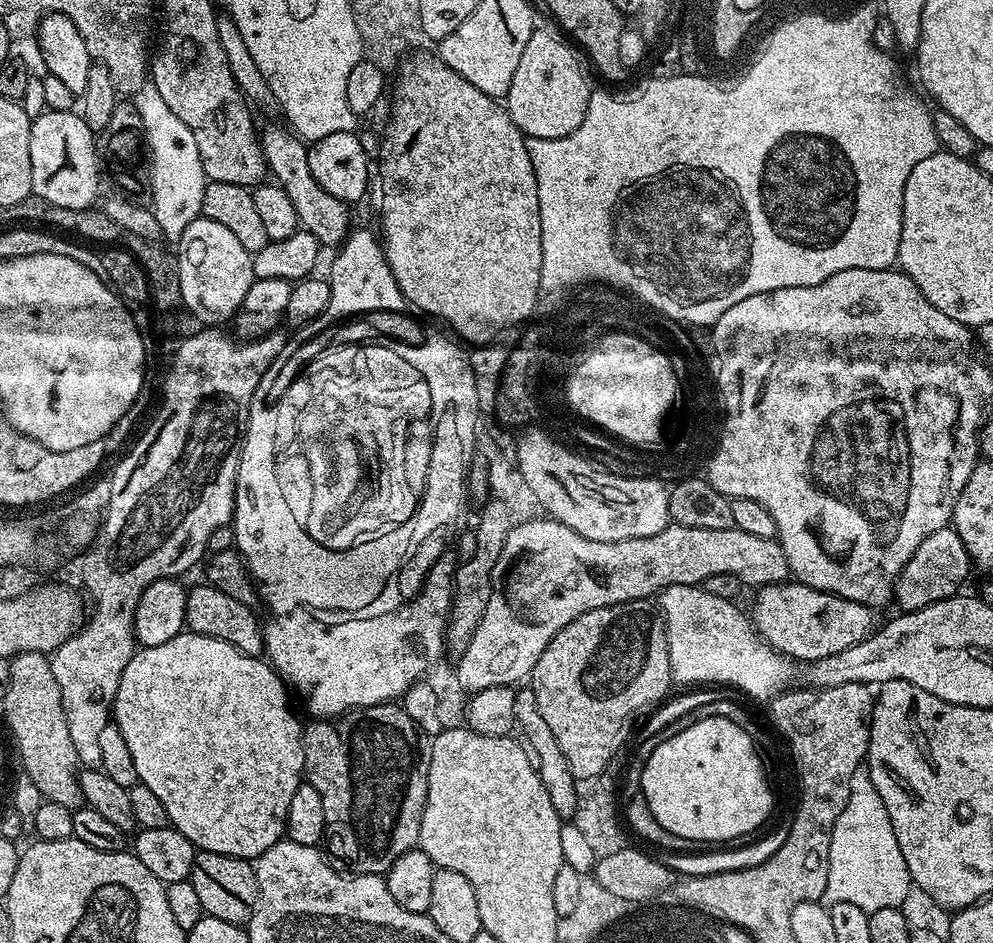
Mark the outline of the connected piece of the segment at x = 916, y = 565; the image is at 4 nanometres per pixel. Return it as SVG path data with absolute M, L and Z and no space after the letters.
M949 526L934 530L934 534L930 534L930 538L926 538L922 546L910 554L910 562L906 562L900 571L894 589L894 604L900 612L913 612L957 595L963 589L960 587L968 576L968 568L970 572L968 551L962 546L962 538L958 538L956 529Z

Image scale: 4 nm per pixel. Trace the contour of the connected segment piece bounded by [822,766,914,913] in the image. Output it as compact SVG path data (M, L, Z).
M867 767L856 768L850 778L850 802L846 802L846 810L838 814L838 822L834 822L834 830L830 834L823 899L829 905L851 902L870 913L900 908L908 891L913 891L913 888L906 858L902 858L898 838L894 838L894 826L890 826L890 814L886 814L886 806L882 806L882 798L878 798L878 790L874 790L870 782Z

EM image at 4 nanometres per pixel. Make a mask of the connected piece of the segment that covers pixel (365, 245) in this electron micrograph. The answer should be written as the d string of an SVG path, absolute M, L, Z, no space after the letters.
M353 227L343 244L335 249L336 256L331 257L332 269L328 276L328 285L330 286L330 303L326 310L318 318L310 322L299 325L295 329L296 340L300 344L308 344L315 336L323 337L327 330L324 324L331 329L333 326L347 321L348 313L350 318L363 317L360 308L369 312L381 312L390 310L391 312L401 311L405 307L406 301L394 274L388 265L388 259L384 257L384 249L381 241L368 228Z

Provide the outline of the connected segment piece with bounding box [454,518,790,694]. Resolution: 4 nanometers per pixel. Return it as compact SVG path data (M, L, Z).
M543 518L544 520L524 520L513 523L509 530L509 536L506 538L506 544L502 548L502 554L499 555L496 568L492 574L492 593L490 600L486 605L486 612L482 615L482 620L478 624L478 628L474 632L473 638L470 640L470 646L466 648L466 652L462 654L460 660L455 661L456 680L465 688L465 693L471 694L478 690L486 690L490 686L502 686L503 684L511 685L512 680L520 680L531 677L534 666L538 662L538 658L542 658L542 650L546 650L546 646L550 646L550 642L554 638L554 634L558 634L558 630L562 630L570 622L574 622L574 618L578 618L582 614L586 614L590 610L598 610L607 604L627 604L629 602L644 602L649 598L655 597L670 586L678 586L679 584L703 585L706 580L715 576L730 575L738 578L741 585L756 584L755 586L763 586L766 584L783 584L789 579L790 573L786 556L780 549L779 543L770 538L758 538L758 534L746 534L746 530L738 530L736 527L730 530L698 530L690 526L682 526L681 524L669 523L668 527L663 528L658 534L654 534L650 538L630 538L622 542L594 542L590 538L582 538L582 534L578 534L574 530L570 530L570 526L566 526L562 522L551 518Z

